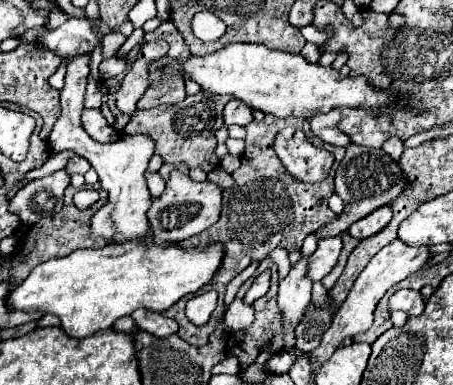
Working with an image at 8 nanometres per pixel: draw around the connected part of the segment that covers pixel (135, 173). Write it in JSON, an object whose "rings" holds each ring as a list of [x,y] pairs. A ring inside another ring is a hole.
{"rings":[[[81,54],[69,60],[69,68],[65,74],[65,86],[61,90],[61,116],[55,122],[51,136],[49,136],[49,146],[51,152],[61,152],[61,150],[73,150],[79,156],[87,158],[93,168],[99,174],[101,186],[109,194],[109,202],[99,208],[91,216],[91,236],[101,236],[109,240],[109,244],[123,244],[123,242],[139,242],[139,244],[153,244],[153,232],[147,220],[147,210],[153,204],[151,192],[147,188],[145,180],[145,170],[149,164],[149,158],[153,156],[153,140],[143,134],[129,136],[127,140],[121,140],[121,144],[99,144],[93,138],[83,132],[83,126],[79,122],[81,110],[83,110],[83,94],[85,94],[85,84],[89,76],[89,56]]]}

